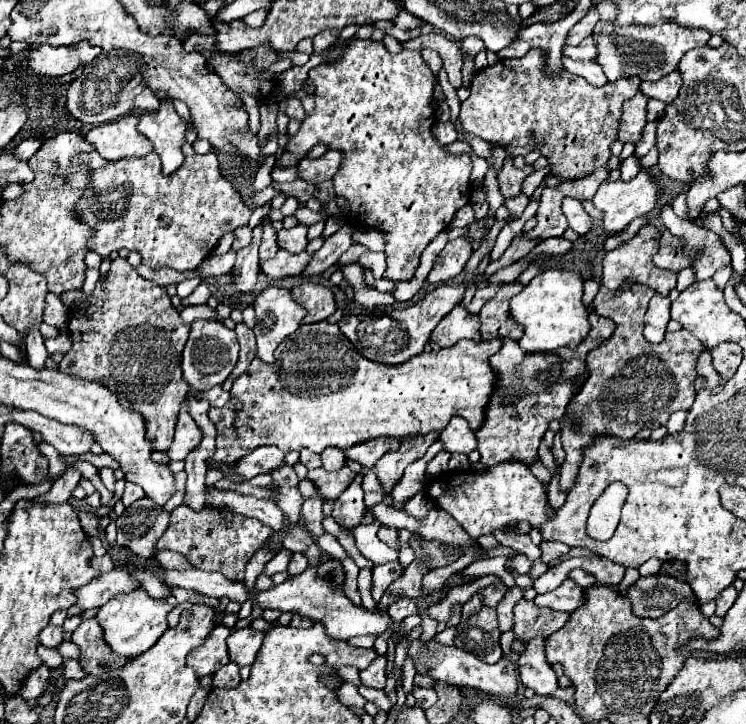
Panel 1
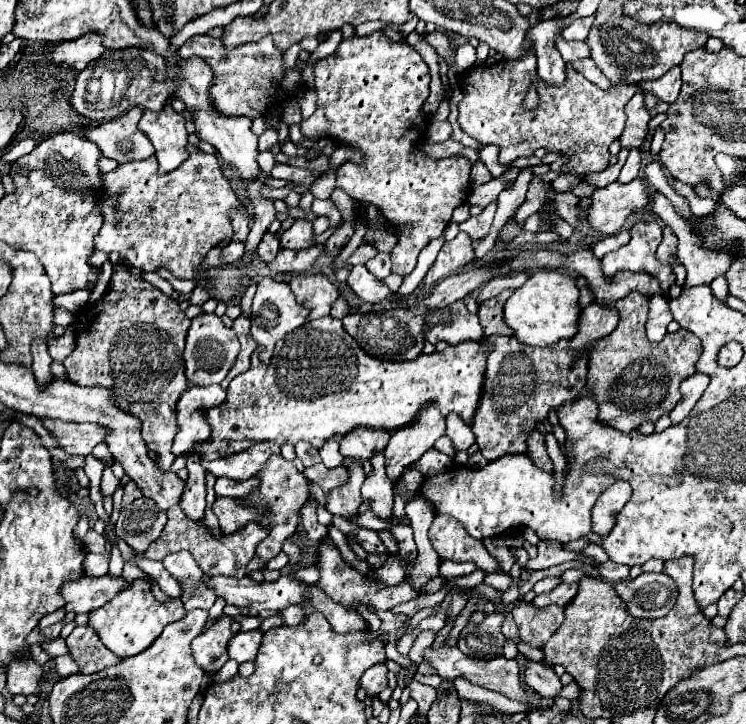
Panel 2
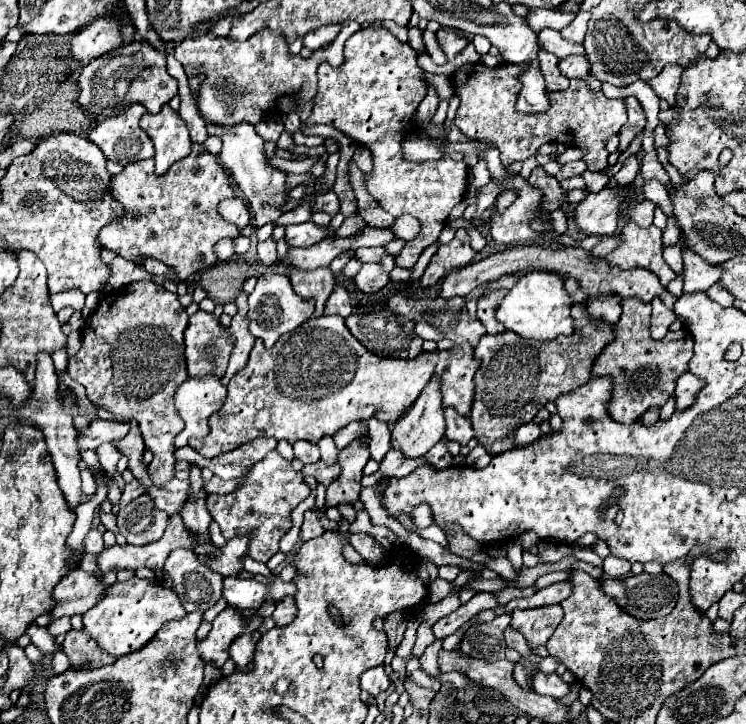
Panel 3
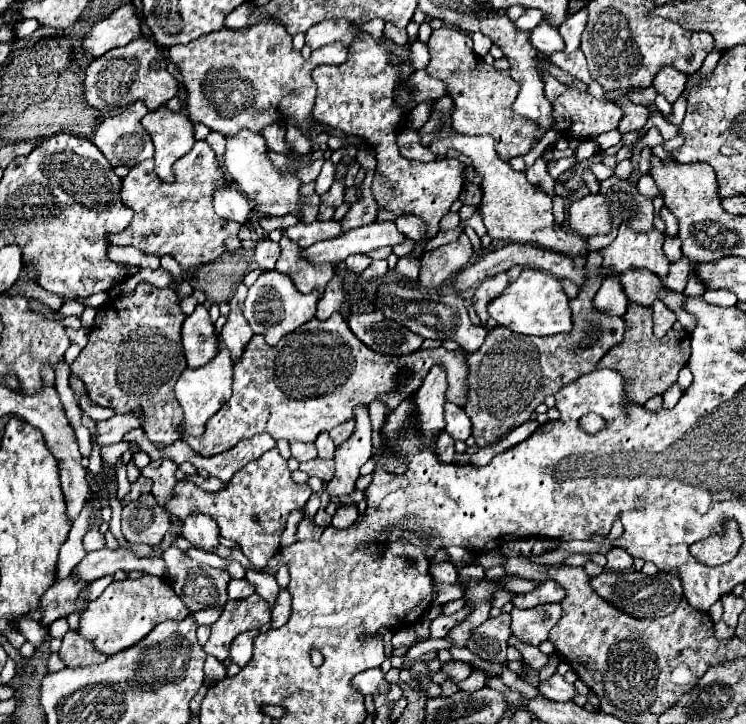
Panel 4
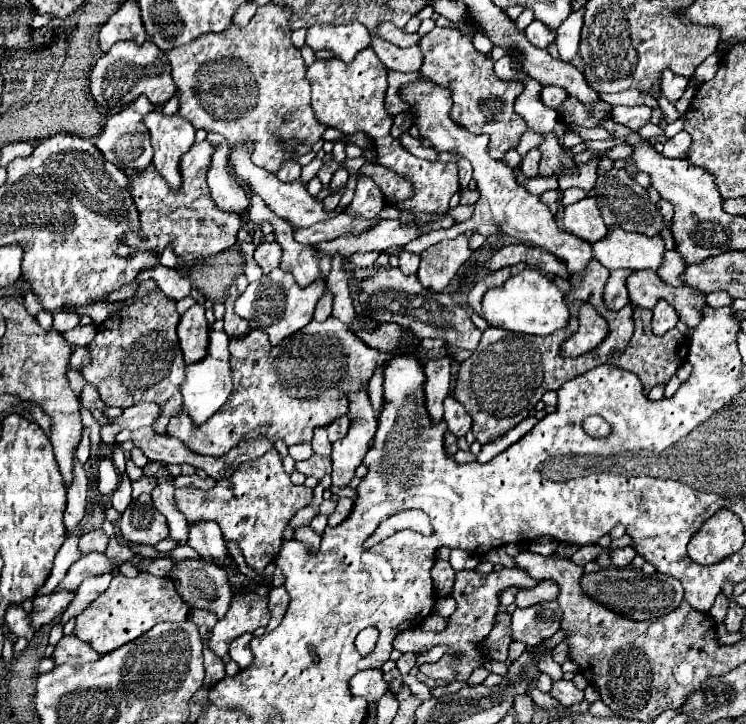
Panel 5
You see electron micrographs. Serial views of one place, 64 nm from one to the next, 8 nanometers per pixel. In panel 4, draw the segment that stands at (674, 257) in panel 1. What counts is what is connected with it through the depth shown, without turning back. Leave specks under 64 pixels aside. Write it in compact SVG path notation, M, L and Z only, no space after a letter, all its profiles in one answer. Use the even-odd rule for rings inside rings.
M662 206L662 210L660 210L660 218L662 218L664 224L666 224L666 232L668 232L670 236L676 236L676 232L678 232L678 222L676 222L676 216L674 216L666 206Z

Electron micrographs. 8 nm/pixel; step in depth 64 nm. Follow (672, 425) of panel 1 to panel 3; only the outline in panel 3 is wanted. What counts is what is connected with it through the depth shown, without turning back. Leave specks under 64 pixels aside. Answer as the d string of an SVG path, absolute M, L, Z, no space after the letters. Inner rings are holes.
M684 372L678 382L676 382L676 396L678 396L678 404L676 404L676 410L684 410L692 404L692 398L694 398L694 392L702 386L702 380L696 378L694 374L690 372Z

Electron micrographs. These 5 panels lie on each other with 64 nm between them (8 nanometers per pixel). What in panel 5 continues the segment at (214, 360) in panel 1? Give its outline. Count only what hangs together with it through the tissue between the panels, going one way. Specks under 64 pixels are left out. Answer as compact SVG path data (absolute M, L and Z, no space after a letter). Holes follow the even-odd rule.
M194 304L180 316L178 340L180 340L180 350L184 354L186 364L192 364L206 356L208 324L204 318L204 306Z

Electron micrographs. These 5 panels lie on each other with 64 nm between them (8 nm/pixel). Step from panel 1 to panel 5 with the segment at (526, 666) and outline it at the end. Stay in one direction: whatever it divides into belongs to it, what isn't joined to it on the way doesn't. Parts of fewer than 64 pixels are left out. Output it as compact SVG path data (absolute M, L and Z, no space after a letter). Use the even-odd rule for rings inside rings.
M560 680L560 682L554 682L552 690L550 690L550 696L554 696L558 702L570 706L570 704L580 704L584 702L584 692L578 690L574 686L574 682L566 682L566 680Z

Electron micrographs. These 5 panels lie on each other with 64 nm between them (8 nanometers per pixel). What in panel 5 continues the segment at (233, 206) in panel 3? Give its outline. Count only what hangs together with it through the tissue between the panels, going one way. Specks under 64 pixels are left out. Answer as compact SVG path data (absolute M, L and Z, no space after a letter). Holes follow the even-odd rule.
M228 144L214 146L212 164L208 168L208 188L218 208L226 212L242 214L250 202L248 202L246 190L238 184L238 180L230 172L228 152L230 152Z

